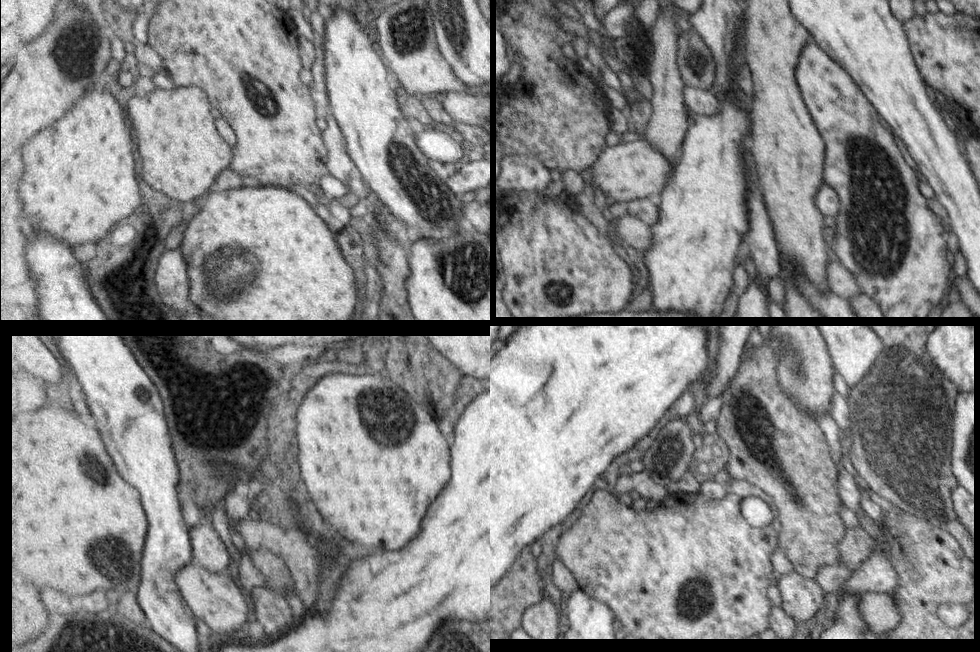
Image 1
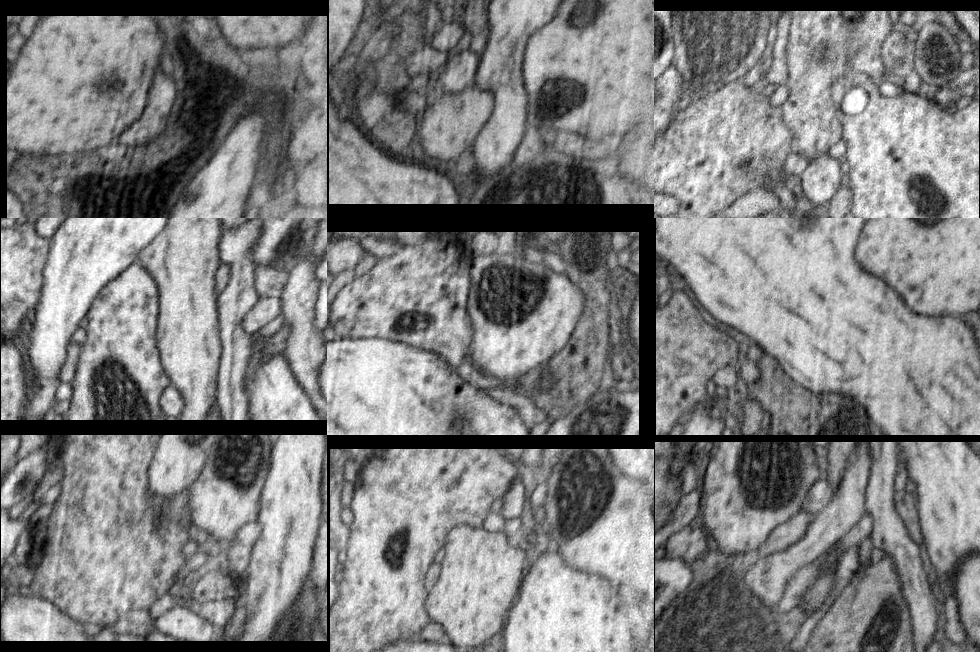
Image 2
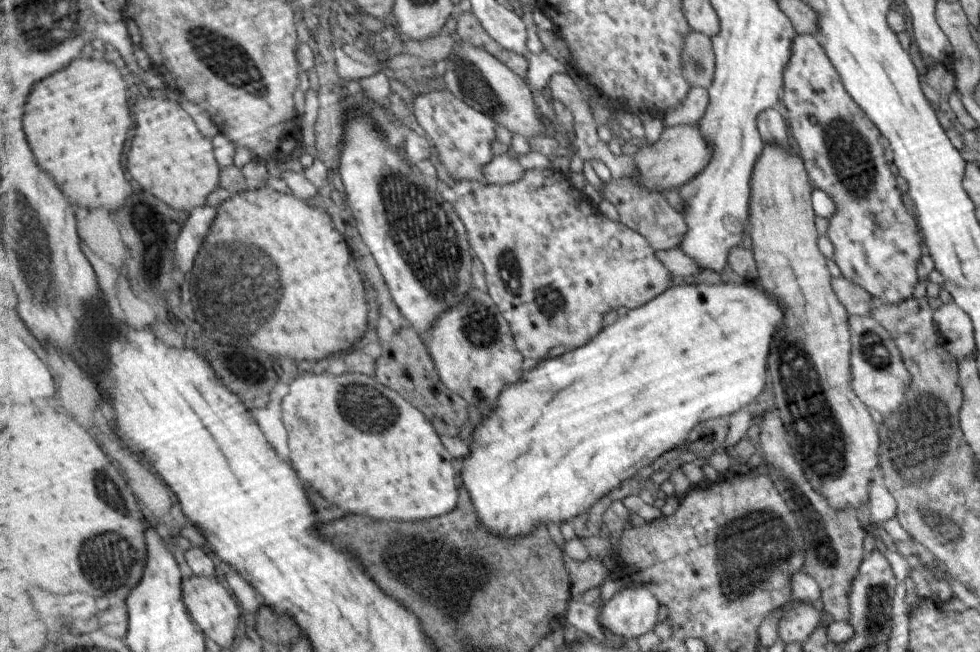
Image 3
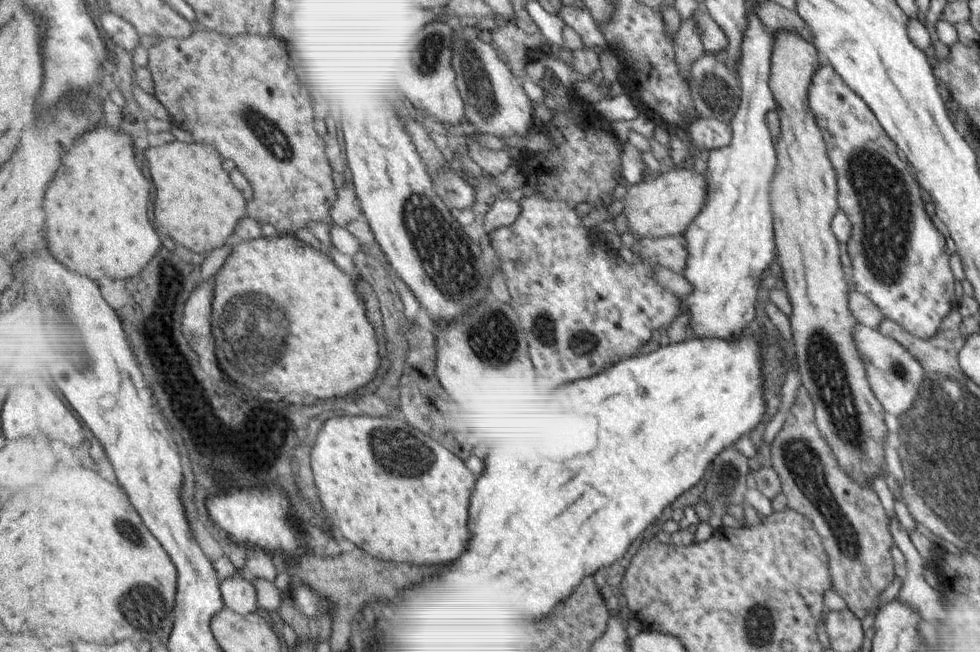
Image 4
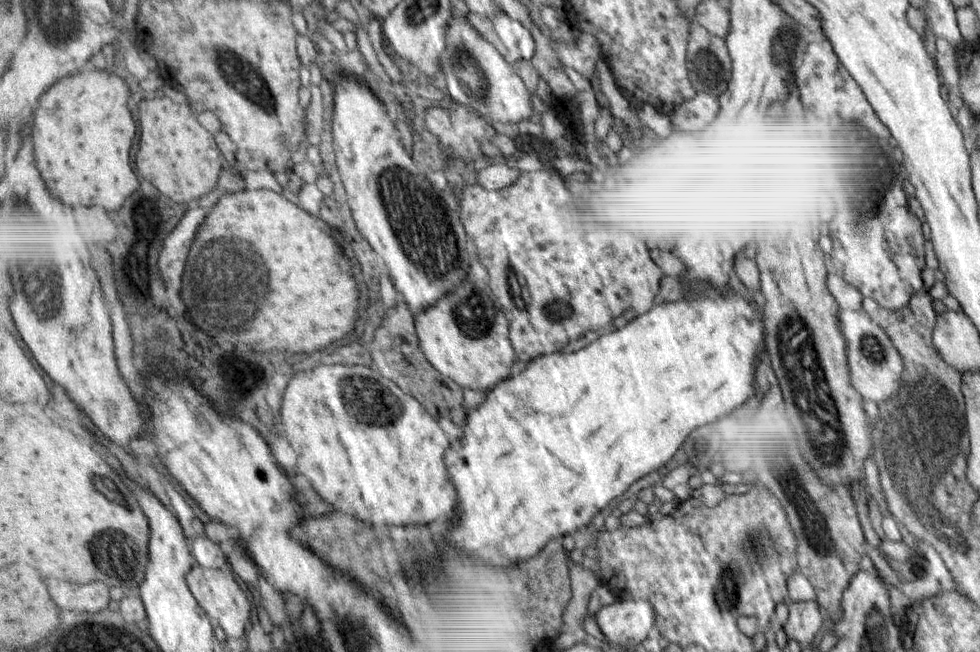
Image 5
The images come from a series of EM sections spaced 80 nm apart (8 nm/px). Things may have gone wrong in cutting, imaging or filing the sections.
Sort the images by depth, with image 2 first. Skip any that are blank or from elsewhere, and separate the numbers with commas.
2, 1, 4, 5, 3

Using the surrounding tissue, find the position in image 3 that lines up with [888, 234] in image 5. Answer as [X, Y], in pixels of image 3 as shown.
[890, 235]

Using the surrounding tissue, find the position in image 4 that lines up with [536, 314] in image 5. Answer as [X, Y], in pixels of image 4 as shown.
[561, 343]

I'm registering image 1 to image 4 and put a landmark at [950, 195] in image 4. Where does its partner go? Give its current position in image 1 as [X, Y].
[939, 174]

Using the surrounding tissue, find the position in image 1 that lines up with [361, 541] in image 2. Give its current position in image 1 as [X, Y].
[297, 95]

